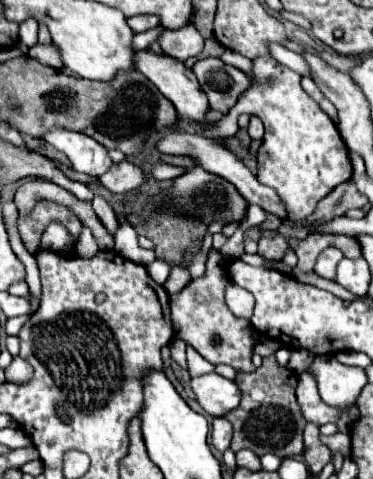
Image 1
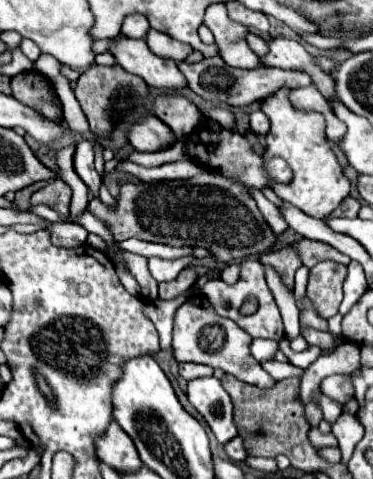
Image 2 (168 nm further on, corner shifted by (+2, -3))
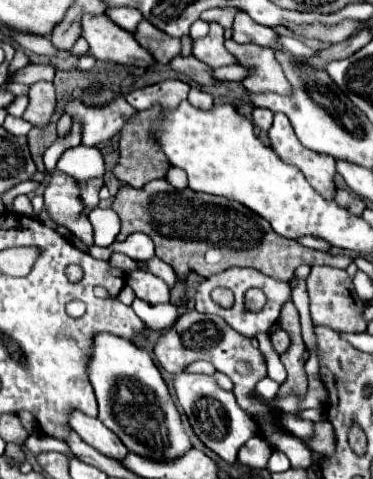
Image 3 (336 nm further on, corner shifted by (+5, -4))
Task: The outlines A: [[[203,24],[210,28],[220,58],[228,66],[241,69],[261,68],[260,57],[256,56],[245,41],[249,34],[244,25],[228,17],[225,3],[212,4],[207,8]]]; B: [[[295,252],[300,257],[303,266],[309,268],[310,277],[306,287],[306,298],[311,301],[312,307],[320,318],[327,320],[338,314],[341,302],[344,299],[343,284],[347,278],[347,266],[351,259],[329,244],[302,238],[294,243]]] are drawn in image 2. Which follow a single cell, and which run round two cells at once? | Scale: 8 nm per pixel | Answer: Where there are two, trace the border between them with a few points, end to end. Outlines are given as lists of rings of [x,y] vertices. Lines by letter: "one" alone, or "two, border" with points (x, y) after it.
A: one
B: two, border (346, 267), (337, 261), (325, 259), (318, 261), (310, 269)

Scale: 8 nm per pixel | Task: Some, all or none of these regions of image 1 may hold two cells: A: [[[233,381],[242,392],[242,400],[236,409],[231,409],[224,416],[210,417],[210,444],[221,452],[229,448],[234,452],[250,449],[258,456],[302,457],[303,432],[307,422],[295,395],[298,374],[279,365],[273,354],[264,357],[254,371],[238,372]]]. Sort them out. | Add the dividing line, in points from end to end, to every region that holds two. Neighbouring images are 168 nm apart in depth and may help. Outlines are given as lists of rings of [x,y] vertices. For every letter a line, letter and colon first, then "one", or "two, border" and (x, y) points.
A: two, border (224, 416), (232, 428), (230, 447)

